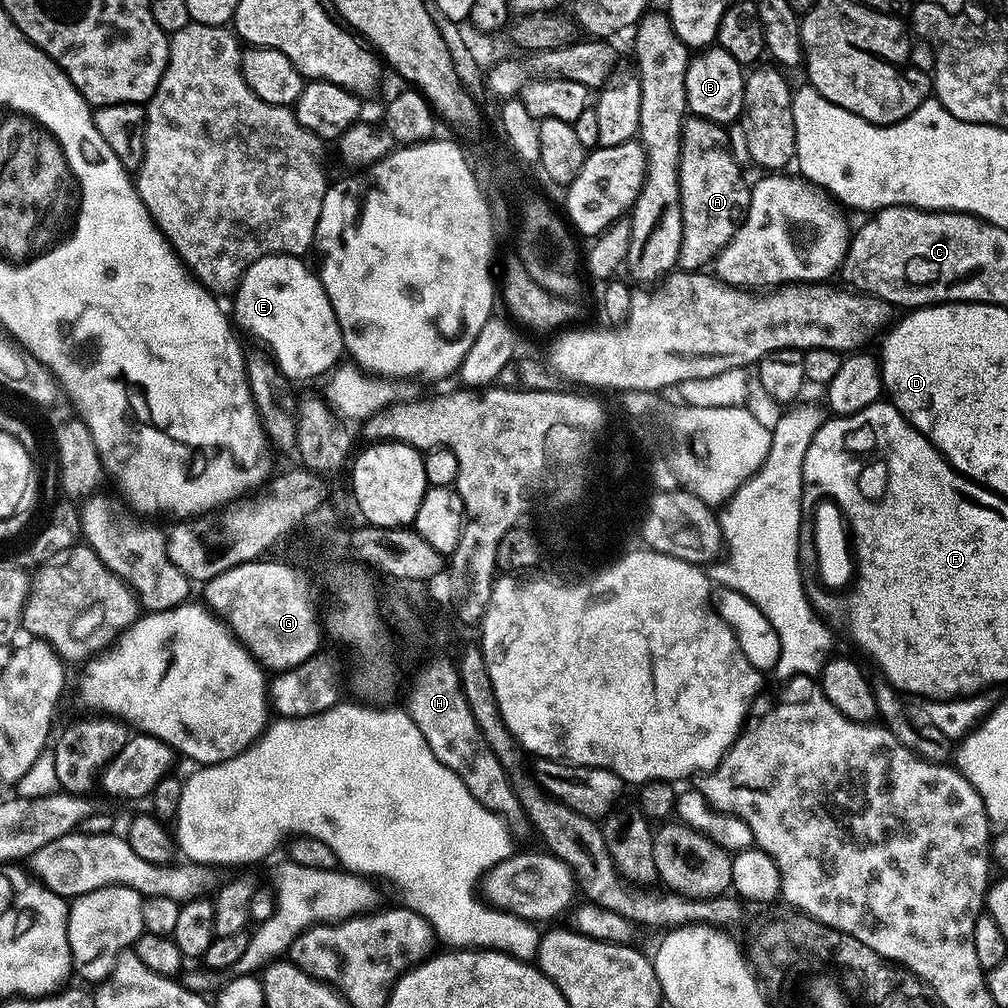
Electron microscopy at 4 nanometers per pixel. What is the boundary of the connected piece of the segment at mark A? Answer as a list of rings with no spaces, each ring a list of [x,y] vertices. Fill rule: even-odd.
[[[700,117],[684,121],[680,149],[680,201],[683,212],[682,246],[678,266],[681,271],[701,271],[724,249],[743,223],[748,210],[751,189],[748,182],[724,145],[728,136],[723,125]]]

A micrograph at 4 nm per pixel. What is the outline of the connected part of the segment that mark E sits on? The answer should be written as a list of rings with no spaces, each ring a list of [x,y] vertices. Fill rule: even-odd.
[[[298,256],[258,258],[240,277],[234,289],[236,301],[230,307],[235,327],[241,333],[249,332],[269,348],[271,359],[289,382],[327,377],[345,355],[334,306],[330,306],[319,275],[304,262]]]

